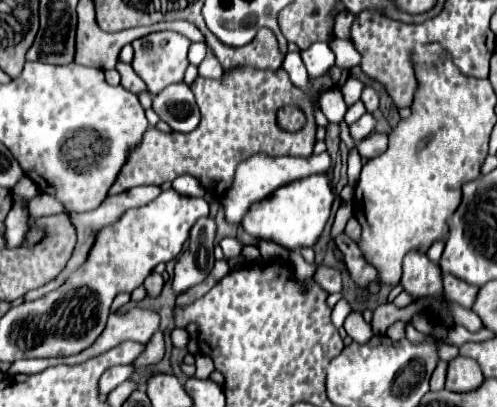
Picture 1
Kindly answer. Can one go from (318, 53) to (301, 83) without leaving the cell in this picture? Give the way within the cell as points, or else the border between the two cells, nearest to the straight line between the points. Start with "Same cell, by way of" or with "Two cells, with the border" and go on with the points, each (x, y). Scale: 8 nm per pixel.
Two cells, with the border (301, 52), (301, 58), (304, 62), (304, 65), (306, 66), (308, 77), (310, 79)

